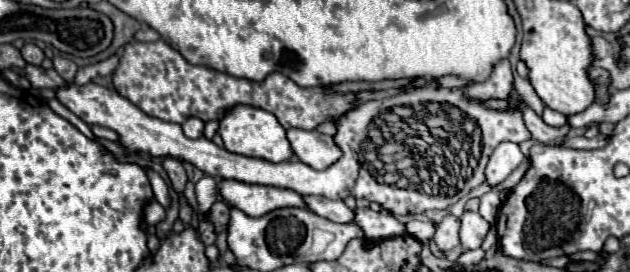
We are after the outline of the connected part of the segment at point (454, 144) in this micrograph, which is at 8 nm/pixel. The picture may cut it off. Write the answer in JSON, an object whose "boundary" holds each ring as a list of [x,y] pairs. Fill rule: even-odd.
{"boundary":[[[502,59],[494,65],[488,81],[474,83],[464,89],[436,89],[434,101],[428,103],[420,103],[418,95],[412,93],[400,93],[388,97],[386,101],[372,99],[358,103],[346,111],[346,115],[336,119],[334,143],[338,143],[342,157],[324,171],[316,171],[298,160],[266,163],[266,159],[230,153],[206,137],[188,139],[178,123],[154,119],[134,107],[134,103],[118,95],[114,89],[96,83],[86,83],[80,87],[66,83],[64,87],[56,89],[56,99],[84,123],[114,129],[120,135],[120,145],[132,155],[170,155],[190,161],[194,167],[212,177],[284,187],[300,195],[322,195],[328,199],[346,199],[348,195],[366,197],[368,201],[390,209],[398,217],[406,213],[424,213],[430,209],[448,209],[468,191],[484,183],[484,167],[498,143],[512,141],[520,145],[522,141],[532,139],[522,119],[522,107],[494,111],[482,105],[488,99],[510,101],[514,95],[512,83],[514,77],[510,63],[508,59]]]}

